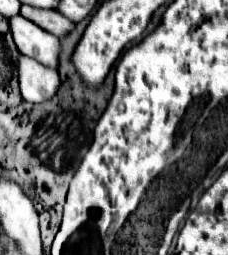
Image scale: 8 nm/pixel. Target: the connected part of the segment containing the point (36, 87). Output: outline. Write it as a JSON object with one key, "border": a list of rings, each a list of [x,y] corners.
{"border":[[[18,54],[16,60],[16,70],[18,70],[18,82],[20,82],[20,92],[26,102],[46,102],[48,98],[54,96],[54,90],[58,90],[58,72],[52,70],[50,66],[44,66],[36,62],[30,56]]]}

